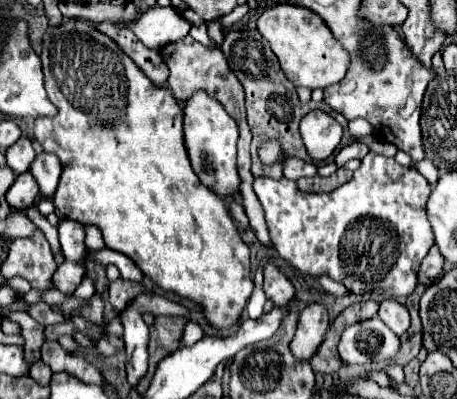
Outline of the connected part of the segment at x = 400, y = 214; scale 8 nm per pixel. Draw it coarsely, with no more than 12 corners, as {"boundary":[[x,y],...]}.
{"boundary":[[371,151],[331,193],[257,177],[275,251],[405,299],[435,243],[419,171]]}

